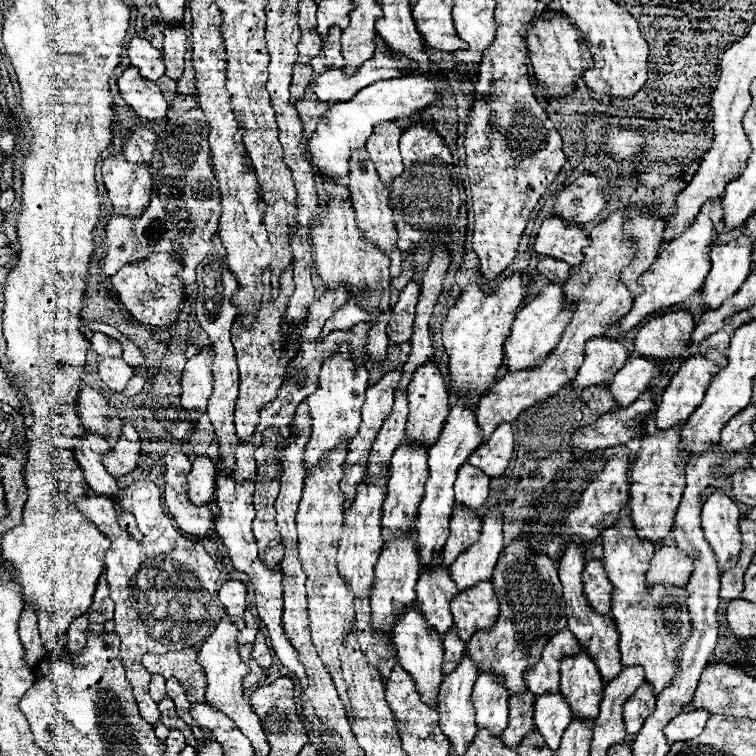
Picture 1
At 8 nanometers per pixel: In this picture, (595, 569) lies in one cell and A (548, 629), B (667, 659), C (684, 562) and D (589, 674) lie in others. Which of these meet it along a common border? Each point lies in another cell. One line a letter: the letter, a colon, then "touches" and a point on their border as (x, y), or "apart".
A: apart
B: touches (610, 583)
C: apart
D: apart

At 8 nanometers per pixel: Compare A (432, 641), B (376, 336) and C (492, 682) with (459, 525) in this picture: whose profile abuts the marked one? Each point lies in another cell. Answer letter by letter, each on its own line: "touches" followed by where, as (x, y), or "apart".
A: apart
B: apart
C: apart

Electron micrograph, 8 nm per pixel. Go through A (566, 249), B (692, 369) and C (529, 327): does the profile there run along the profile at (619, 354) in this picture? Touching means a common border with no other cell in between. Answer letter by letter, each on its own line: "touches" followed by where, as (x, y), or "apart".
A: apart
B: apart
C: apart

